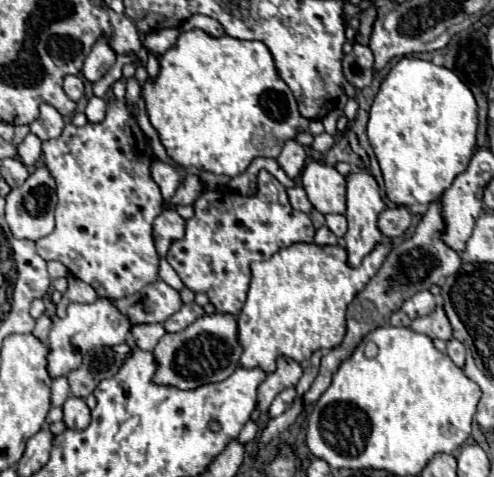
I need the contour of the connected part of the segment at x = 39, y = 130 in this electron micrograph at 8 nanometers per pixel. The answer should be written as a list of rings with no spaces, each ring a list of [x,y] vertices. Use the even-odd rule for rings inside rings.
[[[41,105],[39,119],[35,119],[29,127],[31,127],[31,133],[35,133],[41,141],[49,141],[49,139],[55,139],[61,135],[65,121],[55,107]]]

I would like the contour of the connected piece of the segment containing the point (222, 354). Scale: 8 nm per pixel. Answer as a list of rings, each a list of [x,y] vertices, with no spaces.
[[[213,313],[199,317],[199,321],[195,321],[193,325],[179,333],[167,333],[153,349],[153,359],[157,363],[153,383],[191,391],[201,385],[227,379],[239,367],[239,357],[243,351],[235,337],[237,333],[235,321],[237,319],[233,315]]]

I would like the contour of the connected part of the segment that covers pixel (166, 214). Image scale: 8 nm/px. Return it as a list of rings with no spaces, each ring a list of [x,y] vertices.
[[[165,209],[153,221],[153,243],[159,257],[165,257],[171,243],[183,239],[183,235],[185,235],[185,219],[173,209]]]

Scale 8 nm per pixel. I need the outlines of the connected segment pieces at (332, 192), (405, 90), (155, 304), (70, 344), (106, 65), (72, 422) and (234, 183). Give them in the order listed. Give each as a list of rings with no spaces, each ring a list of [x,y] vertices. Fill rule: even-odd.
[[[311,161],[301,179],[309,201],[319,213],[345,213],[345,177],[335,167]]]
[[[403,57],[383,79],[367,123],[367,139],[385,179],[387,199],[395,205],[429,205],[467,169],[475,149],[477,103],[469,87],[447,67]]]
[[[161,279],[145,285],[139,293],[117,299],[113,303],[121,311],[121,315],[127,317],[131,327],[145,323],[163,323],[183,305],[179,293]]]
[[[101,297],[95,303],[89,305],[81,305],[81,303],[71,303],[67,307],[67,317],[59,319],[57,315],[51,317],[51,329],[49,329],[49,353],[47,353],[47,371],[51,379],[57,377],[65,377],[67,373],[71,373],[71,369],[79,367],[79,361],[83,359],[83,353],[99,347],[99,345],[119,345],[125,343],[125,335],[129,333],[129,325],[127,321],[123,321],[123,317],[119,317],[119,313],[115,313],[115,309],[111,309],[111,299]]]
[[[99,39],[93,47],[93,51],[89,53],[89,57],[85,59],[85,65],[83,65],[83,77],[89,81],[89,83],[97,83],[115,63],[115,53],[111,51],[107,39]]]
[[[69,397],[63,405],[63,421],[73,431],[83,431],[91,423],[91,411],[83,399]]]
[[[255,159],[255,161],[251,161],[251,165],[247,167],[247,171],[243,171],[241,175],[237,175],[237,177],[233,177],[231,181],[229,181],[229,187],[233,189],[233,191],[237,191],[239,195],[253,195],[253,191],[255,191],[255,181],[257,181],[257,173],[261,171],[261,169],[267,169],[279,183],[283,183],[285,187],[293,187],[293,179],[291,177],[287,177],[287,173],[283,173],[283,169],[279,169],[279,165],[277,165],[277,161],[275,159]]]

